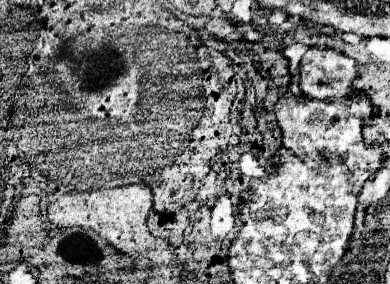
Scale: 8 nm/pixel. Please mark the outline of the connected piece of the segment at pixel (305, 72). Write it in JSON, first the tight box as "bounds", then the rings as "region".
{"bounds":[300,48,358,98],"region":[[[310,48],[300,62],[300,86],[308,98],[342,98],[358,92],[356,60],[330,48]]]}

